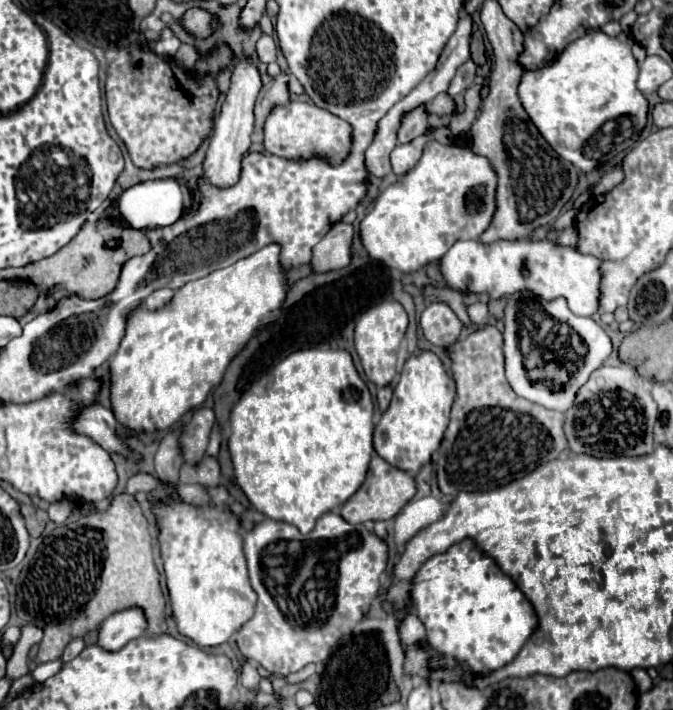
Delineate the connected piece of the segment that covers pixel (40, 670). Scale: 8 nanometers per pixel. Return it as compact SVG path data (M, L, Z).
M54 659L54 661L48 661L48 663L40 663L40 665L36 665L36 669L32 671L32 677L34 677L38 683L44 683L44 679L50 679L52 675L56 675L56 671L60 671L62 665L64 665L62 659Z

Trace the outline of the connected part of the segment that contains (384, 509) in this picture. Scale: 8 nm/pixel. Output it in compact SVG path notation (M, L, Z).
M374 455L370 461L370 469L368 469L368 477L362 483L362 487L356 491L356 495L352 495L352 499L348 499L342 507L342 517L348 523L364 523L364 521L380 521L380 519L392 519L396 517L402 507L414 499L418 487L416 487L416 479L412 473L402 471L394 465L390 465L388 461L384 461L380 455Z

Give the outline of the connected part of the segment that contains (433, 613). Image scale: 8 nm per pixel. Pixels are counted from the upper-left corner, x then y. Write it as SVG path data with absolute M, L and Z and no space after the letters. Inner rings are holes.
M464 539L448 551L426 559L412 577L408 597L426 627L428 647L474 675L512 663L538 629L538 615L530 601L472 539Z

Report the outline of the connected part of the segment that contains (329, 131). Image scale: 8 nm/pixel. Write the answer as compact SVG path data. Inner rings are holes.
M290 101L286 105L276 105L266 117L264 149L284 159L310 159L314 155L322 155L330 163L340 163L350 151L350 133L352 127L344 119L332 115L330 111L320 109L314 103Z

